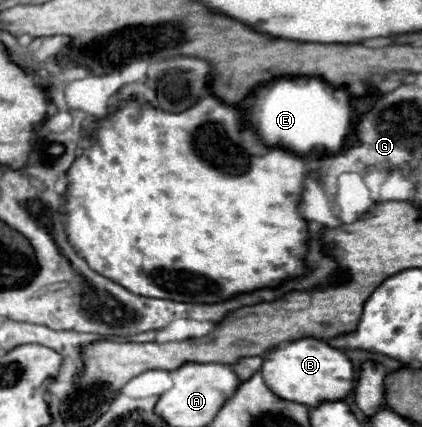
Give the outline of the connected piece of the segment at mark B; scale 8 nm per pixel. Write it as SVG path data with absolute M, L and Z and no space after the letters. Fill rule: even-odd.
M301 338L273 348L263 362L261 376L265 384L283 400L315 408L319 400L345 400L355 388L355 372L351 360L337 348L317 338Z

